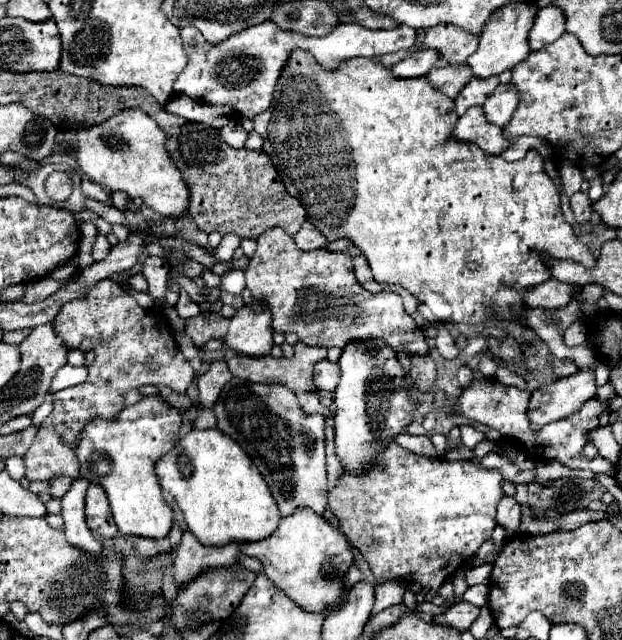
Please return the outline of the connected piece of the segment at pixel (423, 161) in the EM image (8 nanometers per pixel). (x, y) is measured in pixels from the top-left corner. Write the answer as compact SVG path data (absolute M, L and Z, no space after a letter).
M295 49L291 53L289 63L285 65L281 79L275 89L275 103L267 111L259 113L253 123L255 131L263 135L265 145L263 149L271 157L273 165L277 167L287 191L301 201L301 205L307 211L309 221L327 237L327 241L335 241L339 237L349 239L355 247L359 247L373 271L373 277L379 283L395 283L405 287L407 291L413 293L413 297L419 299L419 313L429 321L463 321L465 315L471 313L483 313L487 319L503 319L503 321L515 321L521 325L527 325L525 321L525 311L527 305L521 297L521 291L531 289L535 285L541 285L549 281L549 267L543 261L543 253L547 257L555 259L573 259L577 263L583 263L587 269L595 265L593 253L577 239L573 233L571 225L563 219L561 213L561 201L559 201L559 189L553 183L553 179L545 173L543 169L543 159L537 151L529 151L525 159L507 163L499 155L485 155L477 145L473 143L463 143L451 137L451 131L457 123L457 113L455 113L455 103L441 95L439 91L433 91L431 83L425 81L425 77L415 77L415 79L395 79L391 75L391 69L383 67L379 59L351 59L343 63L337 71L325 71L321 65L313 59L311 53Z

